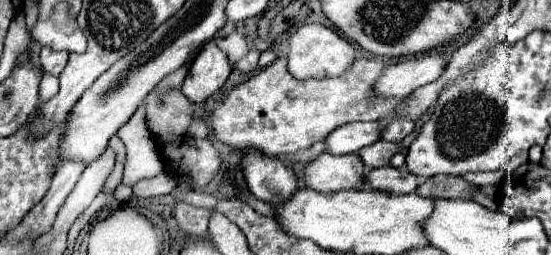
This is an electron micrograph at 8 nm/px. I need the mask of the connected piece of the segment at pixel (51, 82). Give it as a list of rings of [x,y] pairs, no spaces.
[[[44,73],[42,83],[40,83],[40,99],[42,99],[42,103],[48,101],[48,99],[52,99],[52,97],[58,93],[58,89],[60,89],[60,85],[58,85],[58,77]]]

